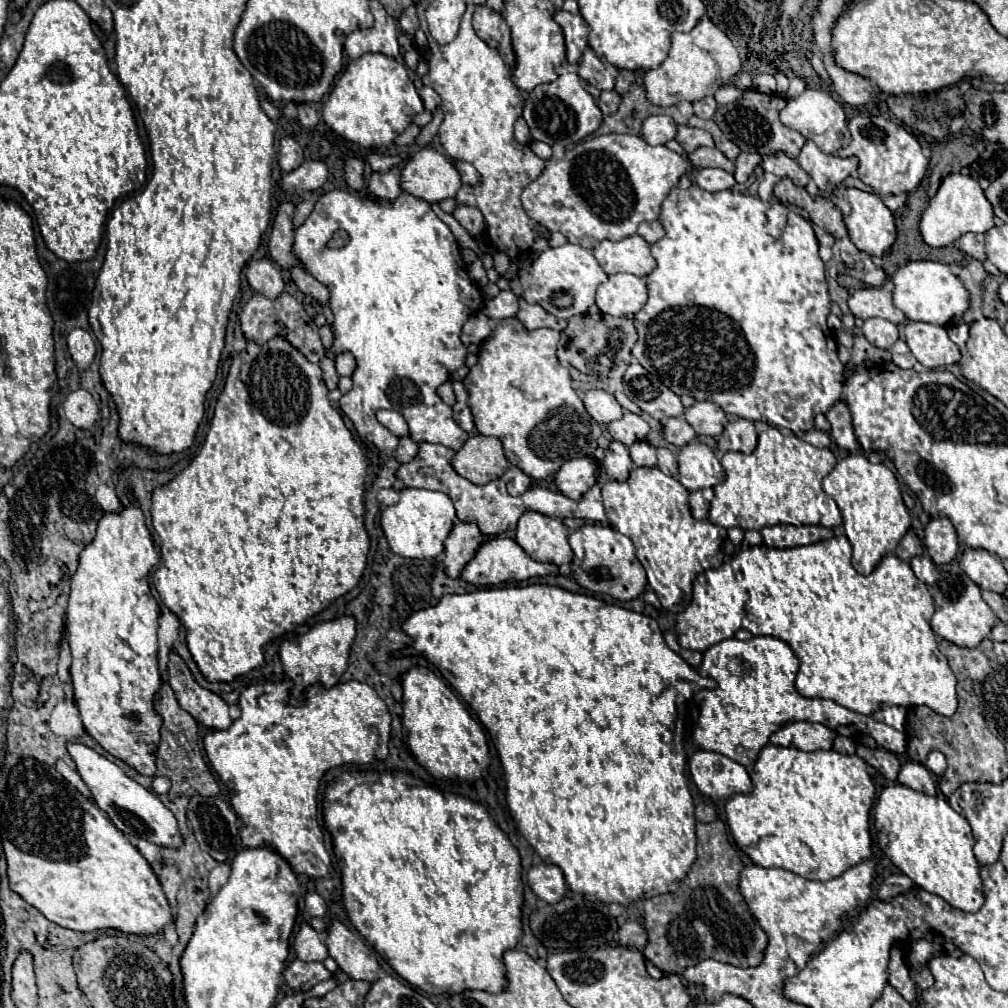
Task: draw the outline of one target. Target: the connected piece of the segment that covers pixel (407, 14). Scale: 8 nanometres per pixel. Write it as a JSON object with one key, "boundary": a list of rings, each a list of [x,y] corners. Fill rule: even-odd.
{"boundary":[[[411,5],[411,7],[407,7],[407,9],[403,11],[403,15],[399,17],[399,25],[401,25],[403,33],[407,33],[409,37],[413,37],[413,33],[415,33],[417,27],[419,27],[419,19],[417,19],[415,5]]]}

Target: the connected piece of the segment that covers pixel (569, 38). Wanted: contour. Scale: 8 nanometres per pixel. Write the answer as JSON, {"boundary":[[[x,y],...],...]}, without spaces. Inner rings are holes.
{"boundary":[[[559,11],[555,15],[555,21],[563,27],[563,33],[565,33],[565,45],[569,51],[567,61],[571,65],[579,63],[583,49],[587,47],[587,37],[589,37],[587,23],[581,19],[581,15],[571,15],[567,11]]]}

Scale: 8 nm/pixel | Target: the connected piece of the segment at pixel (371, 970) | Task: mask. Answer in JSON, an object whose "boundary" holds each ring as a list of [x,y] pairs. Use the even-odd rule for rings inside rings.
{"boundary":[[[331,921],[325,933],[329,955],[337,961],[343,973],[347,973],[351,979],[377,979],[377,957],[361,937],[351,933],[341,921]]]}

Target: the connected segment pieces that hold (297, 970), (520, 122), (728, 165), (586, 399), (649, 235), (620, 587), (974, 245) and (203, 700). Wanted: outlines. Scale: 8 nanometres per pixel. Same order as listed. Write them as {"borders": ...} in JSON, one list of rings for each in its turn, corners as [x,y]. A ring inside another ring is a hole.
{"borders":[[[[301,959],[291,961],[283,971],[283,981],[291,989],[311,989],[313,985],[329,977],[331,973],[325,969],[323,963],[303,963]]],[[[519,117],[515,121],[515,139],[521,143],[521,145],[529,145],[531,143],[531,135],[529,135],[529,127],[525,123],[523,117]]],[[[699,147],[693,153],[689,153],[687,159],[697,169],[703,169],[703,167],[719,167],[719,169],[725,169],[729,173],[735,171],[733,161],[729,161],[717,147]]],[[[587,391],[583,395],[583,403],[585,403],[585,409],[587,413],[601,425],[609,425],[611,421],[615,419],[621,419],[623,415],[623,409],[621,405],[615,401],[615,397],[607,391]]],[[[653,221],[653,223],[641,223],[637,233],[647,241],[647,243],[655,243],[659,241],[663,235],[665,235],[665,229],[659,221]]],[[[583,525],[569,535],[569,545],[573,549],[571,577],[581,587],[589,589],[597,597],[609,595],[615,601],[631,601],[645,593],[647,577],[639,559],[635,557],[635,547],[629,537],[603,525]]],[[[965,233],[963,237],[957,239],[957,247],[982,263],[987,259],[987,255],[985,255],[985,237],[982,233]]],[[[175,651],[169,655],[167,677],[179,705],[189,711],[197,721],[201,721],[209,729],[227,729],[231,725],[229,705],[219,695],[203,689],[195,681],[185,661]]]]}

